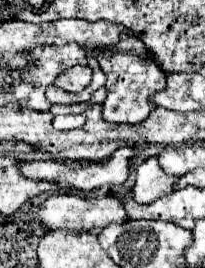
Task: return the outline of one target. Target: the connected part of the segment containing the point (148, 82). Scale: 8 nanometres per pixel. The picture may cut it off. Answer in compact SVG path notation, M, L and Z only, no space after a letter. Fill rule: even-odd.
M122 33L118 43L110 47L110 55L104 51L98 55L98 63L102 71L106 73L106 89L108 97L102 105L102 117L108 123L140 123L148 117L148 113L154 109L154 105L148 101L148 97L166 85L166 73L158 69L156 63L146 53L144 43L138 37L132 37L128 33Z

